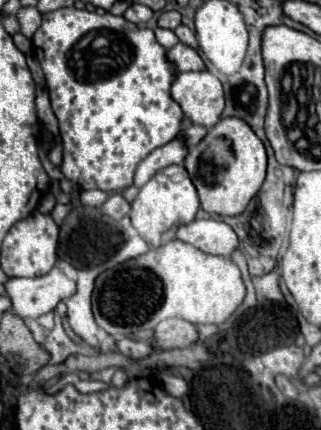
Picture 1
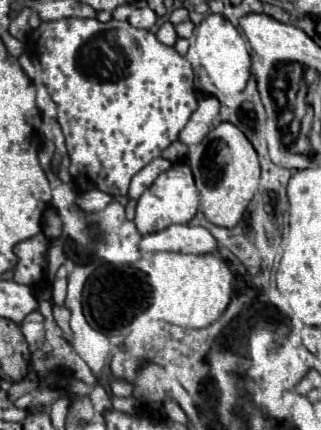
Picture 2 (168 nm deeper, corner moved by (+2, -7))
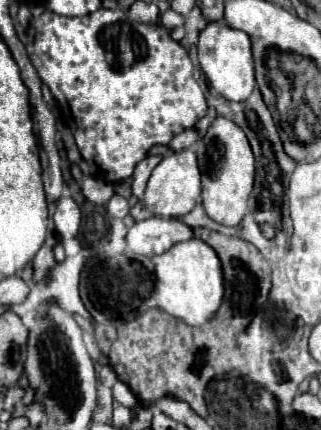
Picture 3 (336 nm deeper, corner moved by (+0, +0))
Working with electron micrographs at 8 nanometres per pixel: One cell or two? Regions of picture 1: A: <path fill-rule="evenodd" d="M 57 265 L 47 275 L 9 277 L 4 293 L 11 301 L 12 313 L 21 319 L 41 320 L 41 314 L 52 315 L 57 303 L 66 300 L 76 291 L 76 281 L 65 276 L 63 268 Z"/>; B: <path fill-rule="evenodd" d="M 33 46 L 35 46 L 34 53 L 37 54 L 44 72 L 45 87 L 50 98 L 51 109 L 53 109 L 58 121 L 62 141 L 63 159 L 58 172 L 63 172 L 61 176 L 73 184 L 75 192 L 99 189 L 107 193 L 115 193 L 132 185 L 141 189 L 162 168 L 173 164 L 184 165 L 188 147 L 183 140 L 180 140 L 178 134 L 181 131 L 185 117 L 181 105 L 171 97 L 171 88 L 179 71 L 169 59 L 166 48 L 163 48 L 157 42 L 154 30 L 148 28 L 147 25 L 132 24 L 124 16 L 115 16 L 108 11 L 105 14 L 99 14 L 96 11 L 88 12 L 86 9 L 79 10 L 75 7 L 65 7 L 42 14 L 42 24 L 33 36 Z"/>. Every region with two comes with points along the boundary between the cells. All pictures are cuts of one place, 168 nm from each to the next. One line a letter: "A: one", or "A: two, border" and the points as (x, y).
A: one
B: two, border (177, 137), (153, 149), (136, 166), (133, 174), (134, 184)

